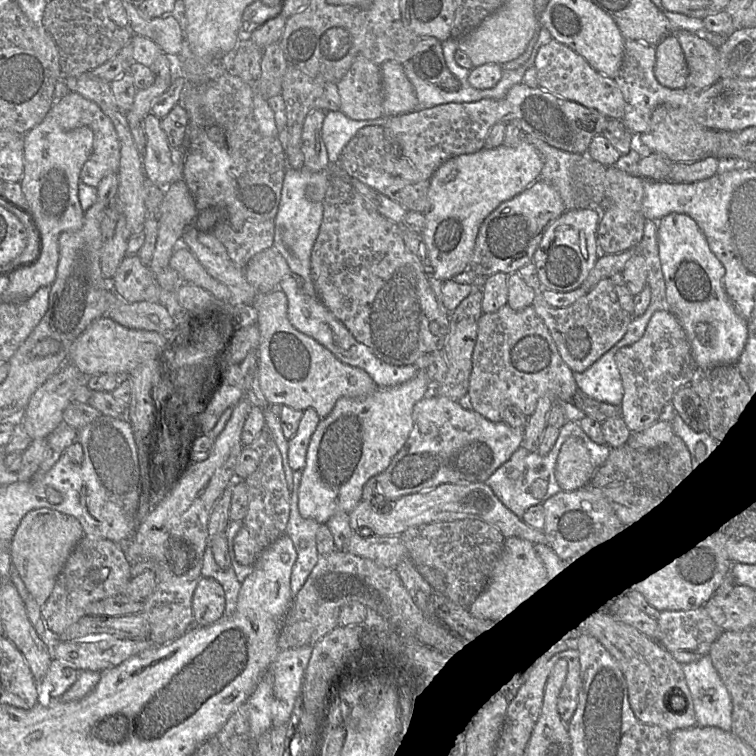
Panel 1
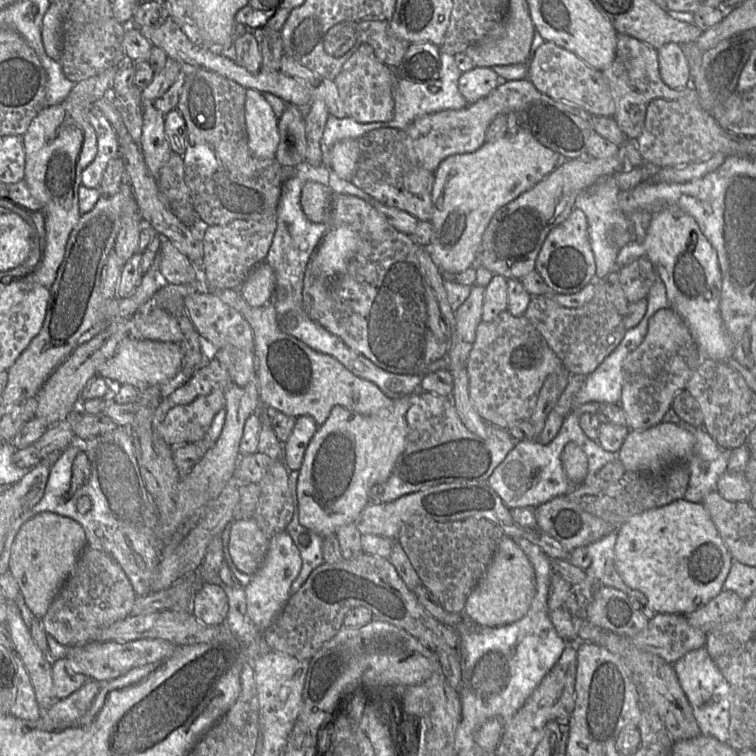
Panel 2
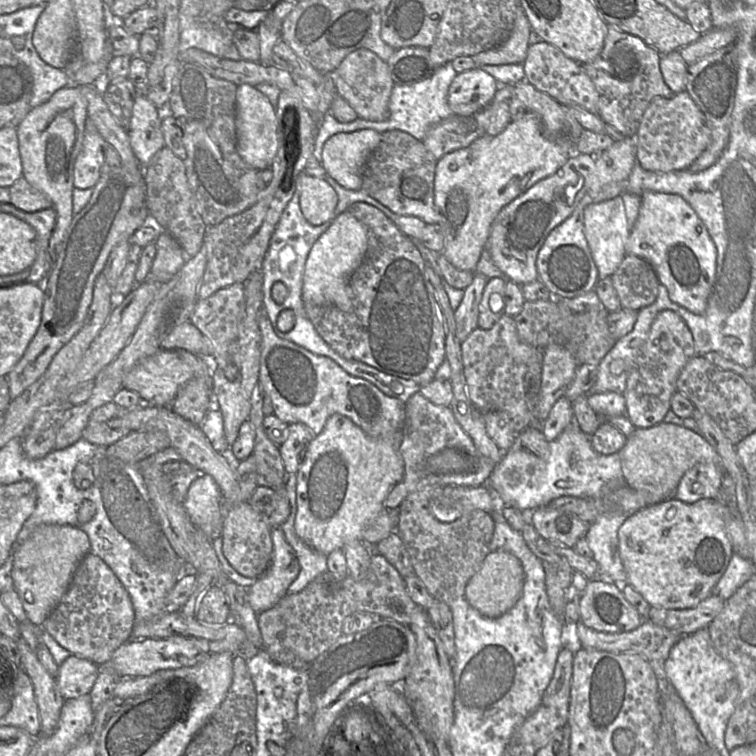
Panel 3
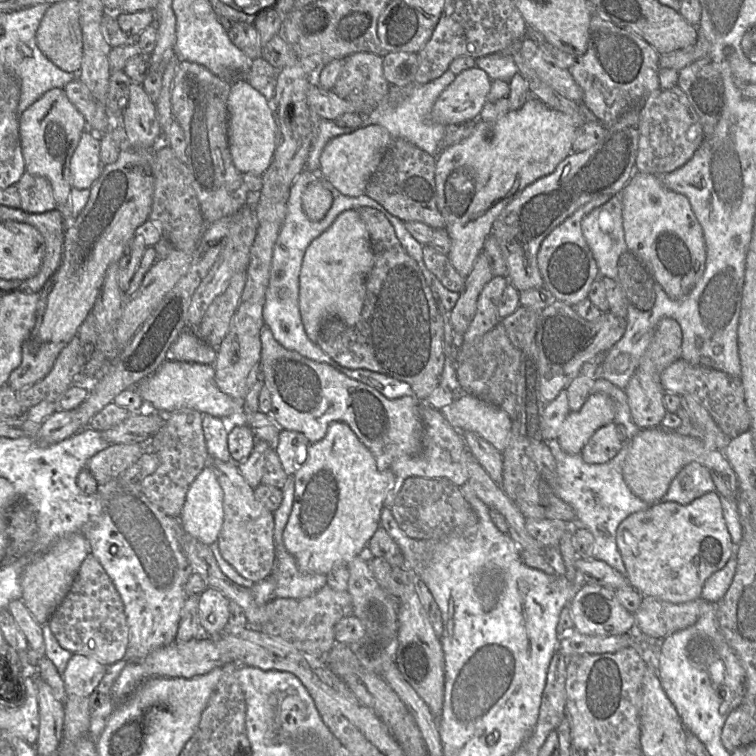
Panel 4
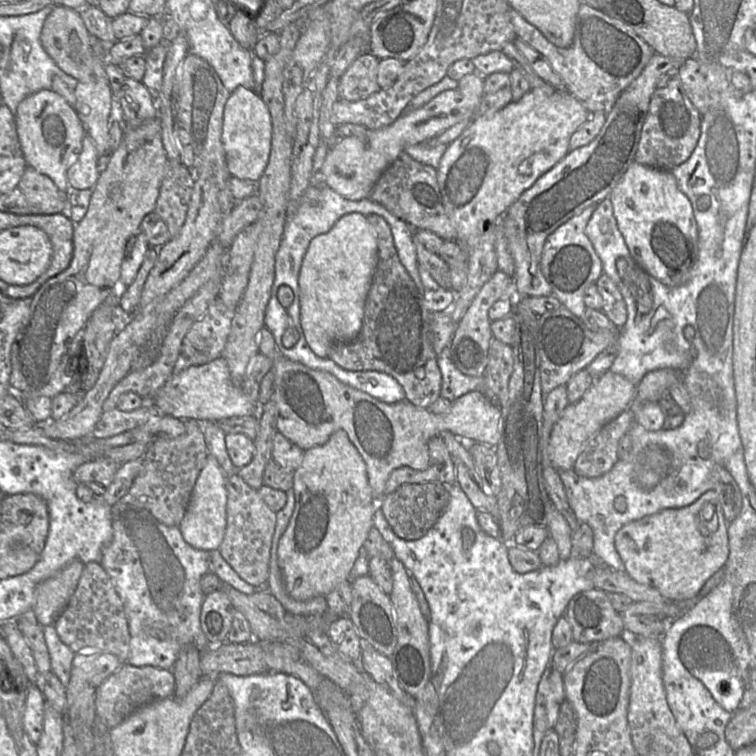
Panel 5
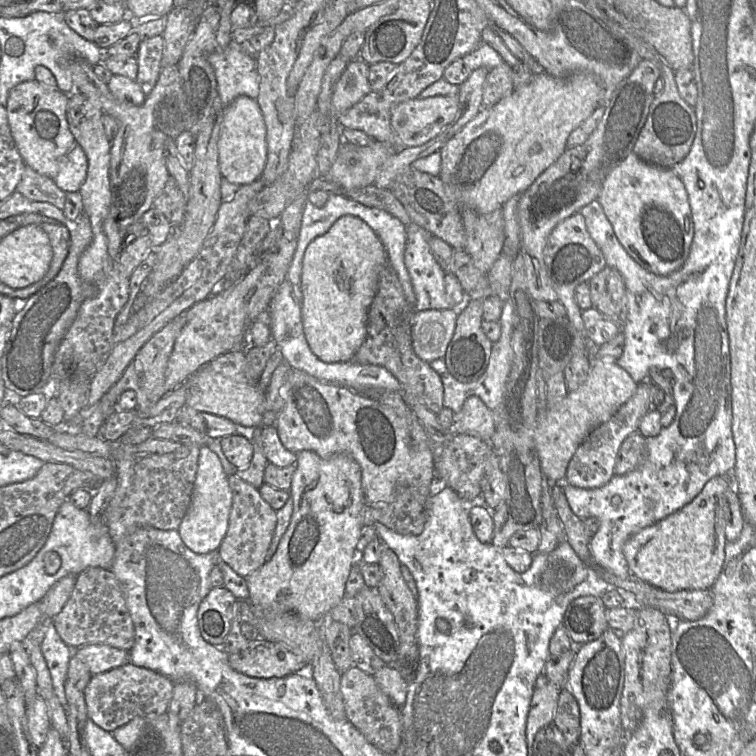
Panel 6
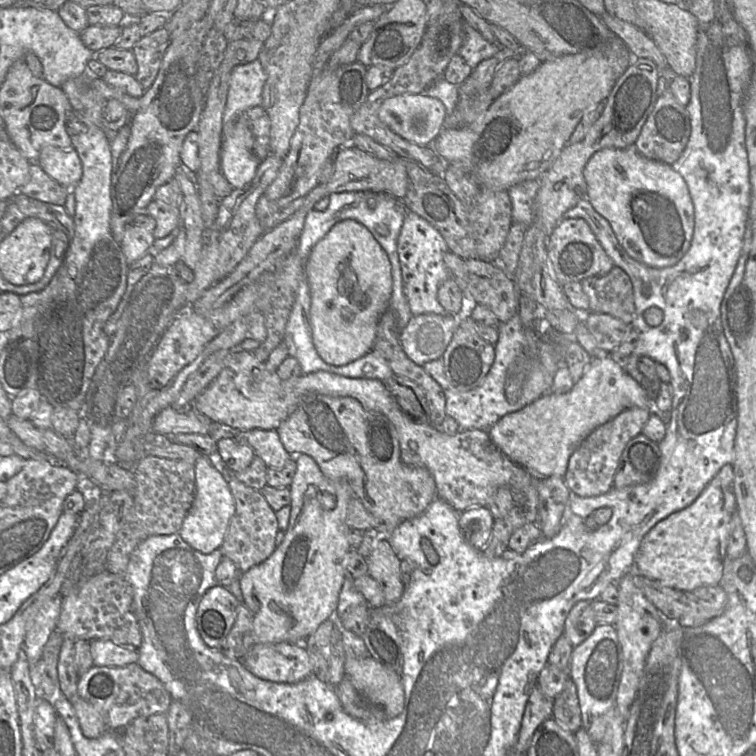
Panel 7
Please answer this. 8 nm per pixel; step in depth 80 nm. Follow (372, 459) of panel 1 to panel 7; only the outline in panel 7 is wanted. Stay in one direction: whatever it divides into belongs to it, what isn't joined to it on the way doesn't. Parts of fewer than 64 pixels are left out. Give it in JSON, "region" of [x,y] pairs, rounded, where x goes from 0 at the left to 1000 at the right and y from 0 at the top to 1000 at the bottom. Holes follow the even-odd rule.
{"region":[[[406,601],[386,603],[392,611],[392,626],[384,642],[385,680],[376,714],[349,743],[316,762],[321,786],[320,798],[332,810],[337,851],[398,851],[403,848],[430,820],[442,817],[448,787],[459,755],[454,741],[464,726],[458,693],[462,664],[467,649],[458,636],[433,632],[419,611]]]}

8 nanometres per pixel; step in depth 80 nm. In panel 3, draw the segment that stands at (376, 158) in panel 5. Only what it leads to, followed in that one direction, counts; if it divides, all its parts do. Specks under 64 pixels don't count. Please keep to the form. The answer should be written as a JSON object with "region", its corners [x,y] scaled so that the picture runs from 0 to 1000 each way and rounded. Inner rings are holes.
{"region":[[[627,89],[599,104],[591,126],[593,139],[599,151],[622,153],[649,136],[660,114],[652,101]],[[495,171],[443,177],[430,188],[423,217],[452,247],[476,251],[481,220],[503,185]]]}

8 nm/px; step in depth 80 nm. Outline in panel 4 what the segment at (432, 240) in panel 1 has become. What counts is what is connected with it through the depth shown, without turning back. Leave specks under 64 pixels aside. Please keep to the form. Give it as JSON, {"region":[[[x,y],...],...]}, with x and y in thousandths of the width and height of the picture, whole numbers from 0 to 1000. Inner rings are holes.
{"region":[[[701,127],[688,144],[672,147],[655,161],[631,157],[626,175],[618,183],[582,201],[575,225],[578,274],[597,316],[591,339],[611,366],[618,368],[624,358],[628,344],[639,332],[643,315],[651,308],[652,295],[665,276],[698,245],[730,229],[757,202],[757,192],[767,167],[755,152],[730,144]]]}

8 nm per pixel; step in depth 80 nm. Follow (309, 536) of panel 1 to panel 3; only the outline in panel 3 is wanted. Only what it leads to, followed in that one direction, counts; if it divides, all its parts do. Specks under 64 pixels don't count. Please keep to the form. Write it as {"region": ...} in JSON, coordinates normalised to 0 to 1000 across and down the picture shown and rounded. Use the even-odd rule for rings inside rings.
{"region":[[[392,626],[378,627],[377,647],[384,665],[384,681],[370,696],[381,718],[388,724],[397,746],[393,765],[382,775],[380,784],[388,786],[403,779],[421,761],[434,755],[433,735],[405,720],[394,710],[389,698],[393,677],[392,664]]]}

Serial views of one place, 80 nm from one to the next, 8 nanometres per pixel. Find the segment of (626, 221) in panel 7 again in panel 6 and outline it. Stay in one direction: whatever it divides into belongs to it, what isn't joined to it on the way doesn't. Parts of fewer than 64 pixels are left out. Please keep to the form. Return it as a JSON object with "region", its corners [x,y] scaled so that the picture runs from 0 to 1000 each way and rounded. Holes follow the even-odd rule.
{"region":[[[836,201],[803,231],[790,266],[798,274],[819,320],[848,352],[876,365],[886,364],[903,352],[913,333],[918,302],[909,254],[889,224],[856,216]]]}

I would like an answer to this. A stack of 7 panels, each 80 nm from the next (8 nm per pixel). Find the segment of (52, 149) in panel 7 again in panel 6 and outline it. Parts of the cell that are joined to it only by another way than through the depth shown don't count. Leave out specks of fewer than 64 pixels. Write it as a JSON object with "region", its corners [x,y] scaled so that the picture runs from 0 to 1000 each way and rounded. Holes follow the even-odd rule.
{"region":[[[99,192],[77,212],[78,225],[71,242],[85,254],[101,254],[115,233],[116,214],[110,197]]]}

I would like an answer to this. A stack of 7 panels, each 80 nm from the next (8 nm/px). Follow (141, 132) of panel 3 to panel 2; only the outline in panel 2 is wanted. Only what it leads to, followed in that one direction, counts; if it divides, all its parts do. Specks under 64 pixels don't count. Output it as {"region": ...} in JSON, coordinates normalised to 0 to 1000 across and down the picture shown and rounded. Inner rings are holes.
{"region":[[[192,136],[189,142],[188,183],[184,196],[197,228],[204,234],[229,202],[217,173],[217,151],[208,146],[202,136]]]}

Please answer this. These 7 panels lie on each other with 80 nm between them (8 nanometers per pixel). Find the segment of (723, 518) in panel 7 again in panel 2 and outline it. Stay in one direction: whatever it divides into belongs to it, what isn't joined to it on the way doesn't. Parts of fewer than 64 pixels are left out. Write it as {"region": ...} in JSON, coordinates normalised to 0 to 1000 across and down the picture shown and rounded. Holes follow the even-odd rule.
{"region":[[[897,660],[828,688],[817,700],[813,746],[833,779],[848,782],[868,811],[910,812],[956,780],[968,735],[929,665]]]}

